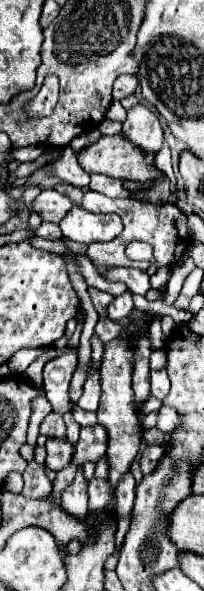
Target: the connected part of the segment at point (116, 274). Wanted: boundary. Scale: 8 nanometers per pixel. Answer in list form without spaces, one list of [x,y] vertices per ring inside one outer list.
[[[116,269],[116,271],[100,271],[106,279],[110,281],[122,281],[126,283],[126,287],[132,291],[132,293],[138,293],[138,295],[146,295],[146,291],[150,289],[150,277],[146,271],[140,271],[140,269]]]

